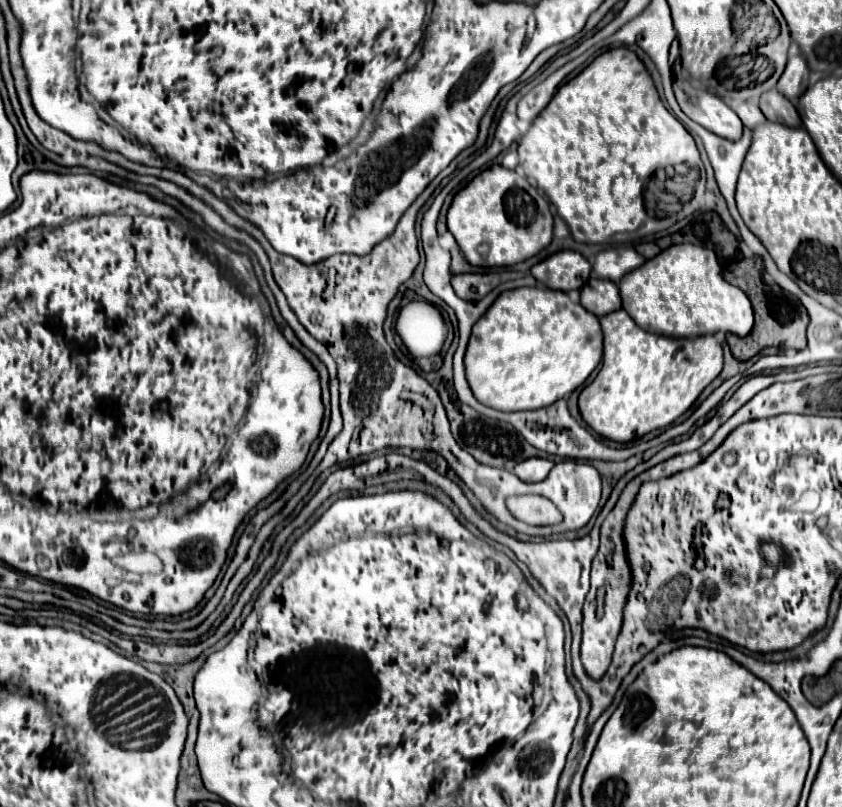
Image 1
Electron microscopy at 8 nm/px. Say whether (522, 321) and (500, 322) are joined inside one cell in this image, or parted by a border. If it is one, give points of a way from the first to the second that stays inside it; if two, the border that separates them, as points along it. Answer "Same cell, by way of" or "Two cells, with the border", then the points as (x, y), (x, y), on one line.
Same cell, by way of (525, 317), (503, 302)

